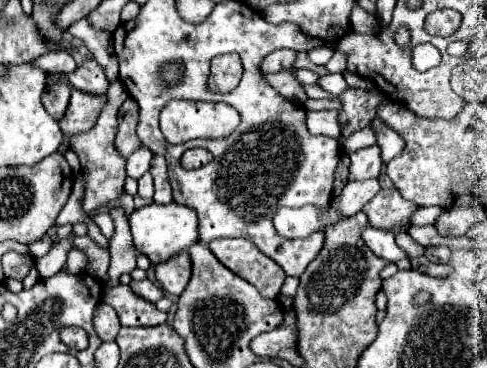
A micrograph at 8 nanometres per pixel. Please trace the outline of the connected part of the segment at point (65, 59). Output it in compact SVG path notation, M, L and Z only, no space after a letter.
M49 52L47 56L35 58L35 66L43 68L43 72L55 74L55 72L65 72L69 74L73 68L77 68L75 60L67 52Z

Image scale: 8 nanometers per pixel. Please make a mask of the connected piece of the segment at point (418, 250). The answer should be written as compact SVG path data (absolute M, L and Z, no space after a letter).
M403 232L403 234L397 236L397 244L399 244L407 254L409 254L409 258L417 258L417 256L423 254L423 250L425 250L425 248L419 246L419 244L417 244L417 242L407 234L407 232Z

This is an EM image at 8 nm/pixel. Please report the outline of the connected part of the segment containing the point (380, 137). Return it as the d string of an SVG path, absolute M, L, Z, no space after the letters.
M375 120L373 126L377 128L377 144L381 148L383 162L387 164L391 158L395 158L395 156L399 156L399 152L403 152L403 138L395 130L385 128L379 120Z

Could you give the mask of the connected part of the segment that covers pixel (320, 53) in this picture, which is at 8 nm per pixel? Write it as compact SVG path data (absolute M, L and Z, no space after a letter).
M313 48L309 52L309 60L315 64L327 64L331 60L331 56L333 56L333 50L329 50L329 48Z

